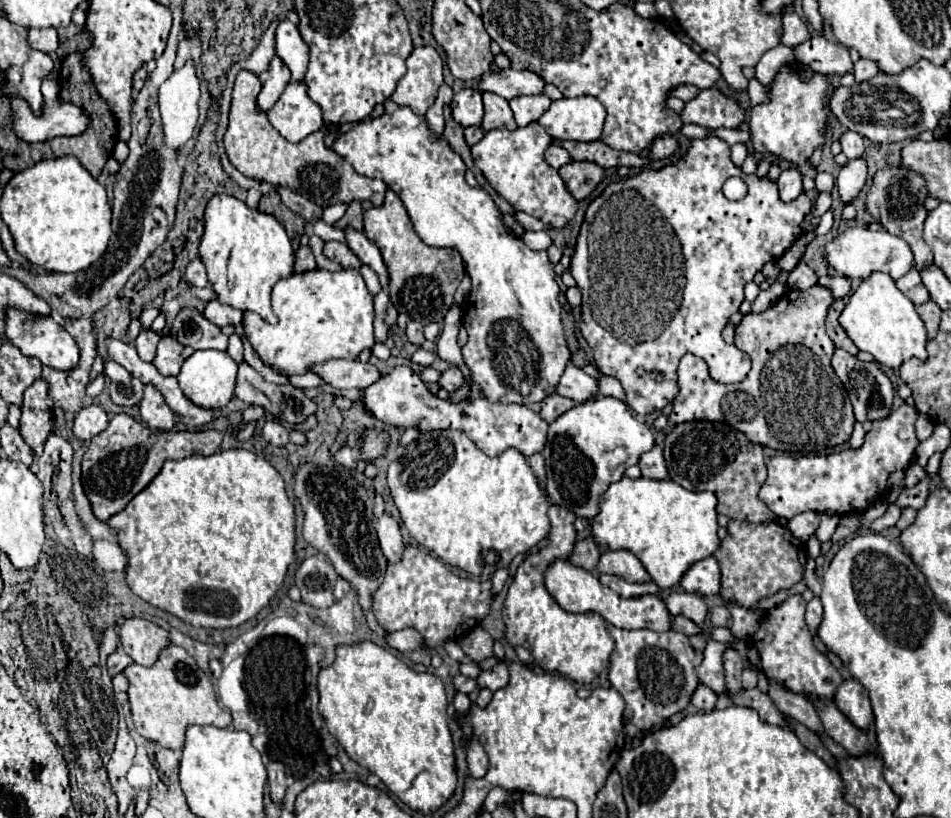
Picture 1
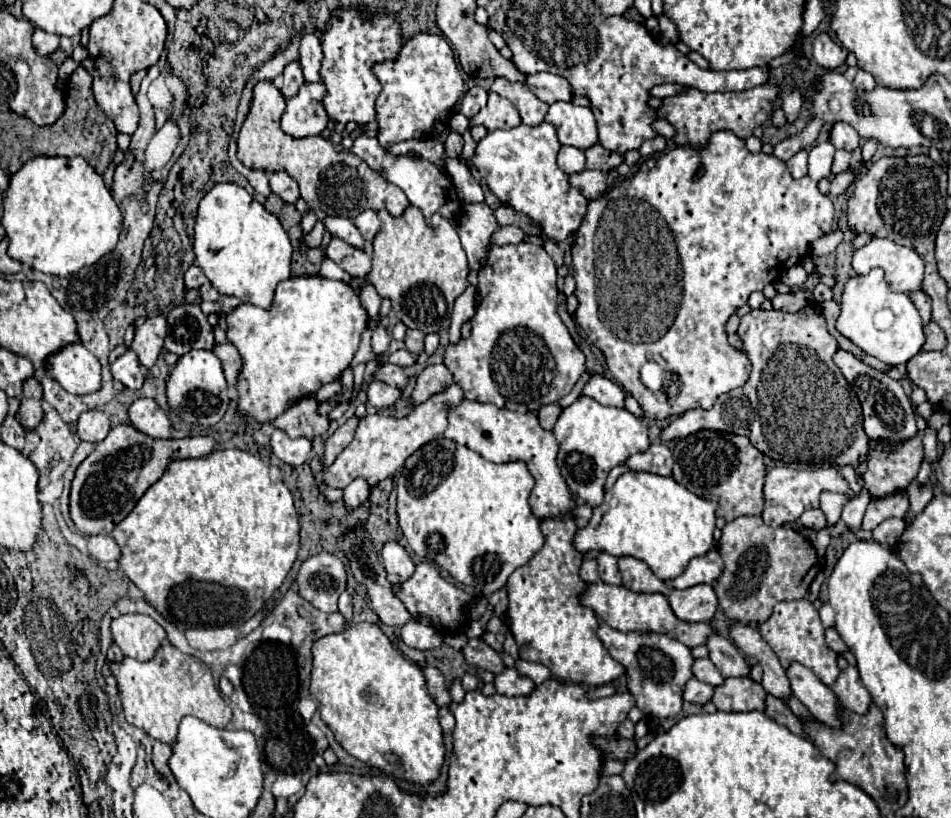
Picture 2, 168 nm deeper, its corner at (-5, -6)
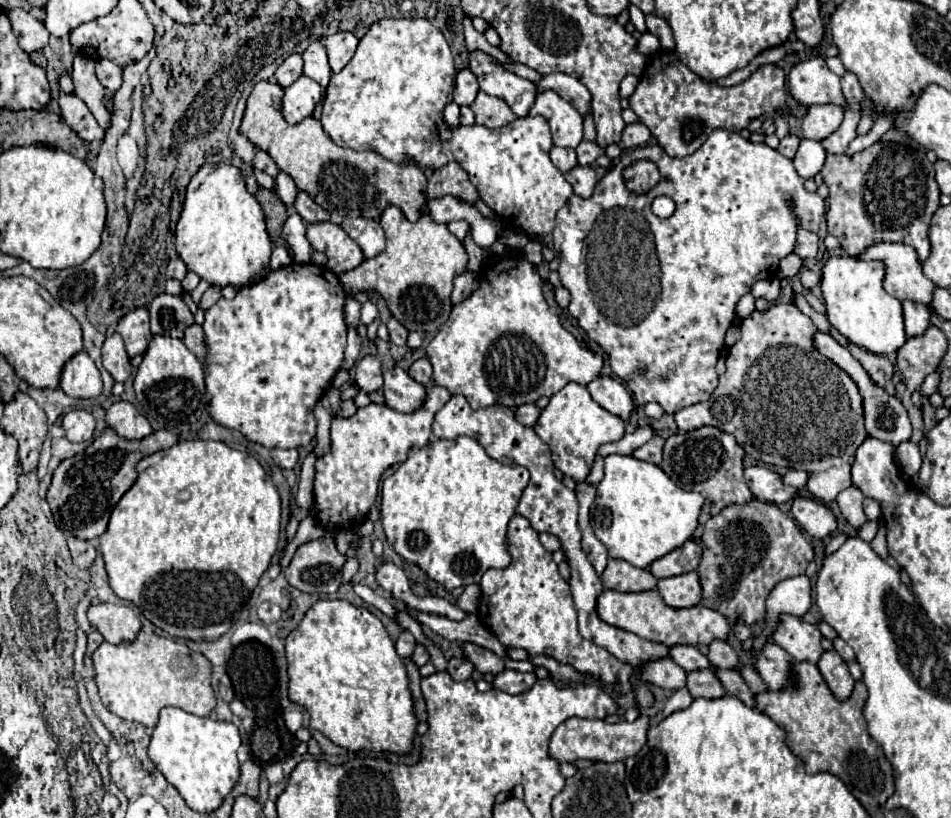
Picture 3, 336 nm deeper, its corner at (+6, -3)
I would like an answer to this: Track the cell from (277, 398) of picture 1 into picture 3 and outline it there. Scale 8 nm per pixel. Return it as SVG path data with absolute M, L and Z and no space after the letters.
M190 325L184 333L184 345L204 363L206 355L208 355L208 347L204 345L204 331L200 325Z

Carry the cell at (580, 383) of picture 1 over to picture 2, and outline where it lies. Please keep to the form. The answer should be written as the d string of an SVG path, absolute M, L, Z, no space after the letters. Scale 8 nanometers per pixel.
M593 374L589 378L589 382L583 386L583 394L595 398L603 406L623 408L623 404L625 404L625 392L623 392L623 388L617 382L609 380L609 378L601 376L601 374Z

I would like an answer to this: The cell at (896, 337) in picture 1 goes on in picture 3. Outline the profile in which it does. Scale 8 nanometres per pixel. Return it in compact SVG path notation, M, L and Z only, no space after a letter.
M846 255L828 259L822 275L822 295L830 325L838 329L850 343L876 355L894 353L906 341L902 303L884 291L882 277L882 263L864 263Z

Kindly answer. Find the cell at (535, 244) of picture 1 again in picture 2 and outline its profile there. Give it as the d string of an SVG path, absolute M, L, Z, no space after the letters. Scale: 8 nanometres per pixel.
M499 226L491 234L491 244L499 244L499 246L519 244L519 242L523 242L523 236L525 236L525 232L521 228L517 228L517 226Z

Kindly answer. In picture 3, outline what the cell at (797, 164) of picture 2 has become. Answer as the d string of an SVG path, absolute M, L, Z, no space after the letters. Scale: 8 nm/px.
M786 135L782 141L780 141L780 145L778 145L778 153L782 153L784 157L788 157L788 159L792 159L794 155L796 155L796 151L798 151L798 145L800 145L800 137L796 137L796 135Z

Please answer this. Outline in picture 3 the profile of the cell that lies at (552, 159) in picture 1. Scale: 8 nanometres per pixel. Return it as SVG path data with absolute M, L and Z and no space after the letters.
M552 147L550 159L552 159L552 163L554 163L562 173L566 173L566 171L570 171L572 167L578 165L578 161L576 161L576 151L574 151L574 149L568 149L568 147Z

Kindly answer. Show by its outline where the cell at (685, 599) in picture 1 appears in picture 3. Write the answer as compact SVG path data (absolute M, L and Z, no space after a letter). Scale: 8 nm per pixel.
M696 571L660 579L658 591L664 599L664 603L672 609L688 609L696 607L702 601L702 585Z

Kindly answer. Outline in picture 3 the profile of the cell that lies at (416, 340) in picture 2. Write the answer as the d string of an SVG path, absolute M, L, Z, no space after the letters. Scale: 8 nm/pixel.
M394 317L386 323L386 327L388 327L388 333L390 333L390 341L392 341L394 345L406 345L408 331L406 331Z

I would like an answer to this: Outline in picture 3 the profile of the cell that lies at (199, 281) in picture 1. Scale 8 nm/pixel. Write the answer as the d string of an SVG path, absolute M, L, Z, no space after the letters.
M178 257L178 259L172 259L170 263L168 263L168 269L166 269L166 275L170 277L170 279L178 279L178 281L182 281L184 277L186 277L186 273L188 273L188 269L186 269L186 265L184 265L184 261Z

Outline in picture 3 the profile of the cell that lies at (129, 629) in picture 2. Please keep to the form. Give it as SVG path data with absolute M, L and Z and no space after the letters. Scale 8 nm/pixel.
M98 603L88 609L88 619L102 637L112 645L122 645L136 639L136 633L142 629L140 617L124 607L112 603Z

